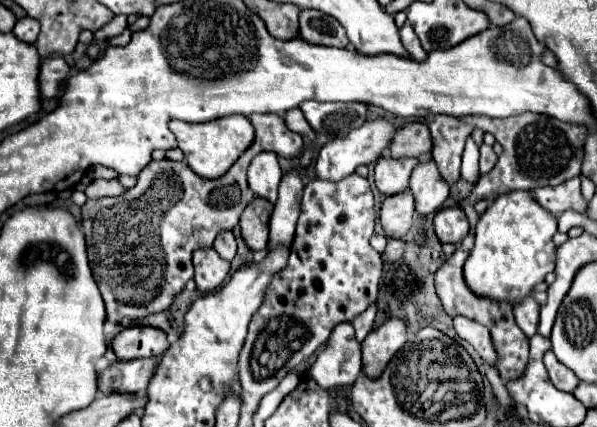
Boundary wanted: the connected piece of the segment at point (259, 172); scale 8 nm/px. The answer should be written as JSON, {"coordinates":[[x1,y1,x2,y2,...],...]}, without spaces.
{"coordinates":[[260,152,248,166,248,184,256,196,276,204,278,184,282,180,278,156,274,152]]}

